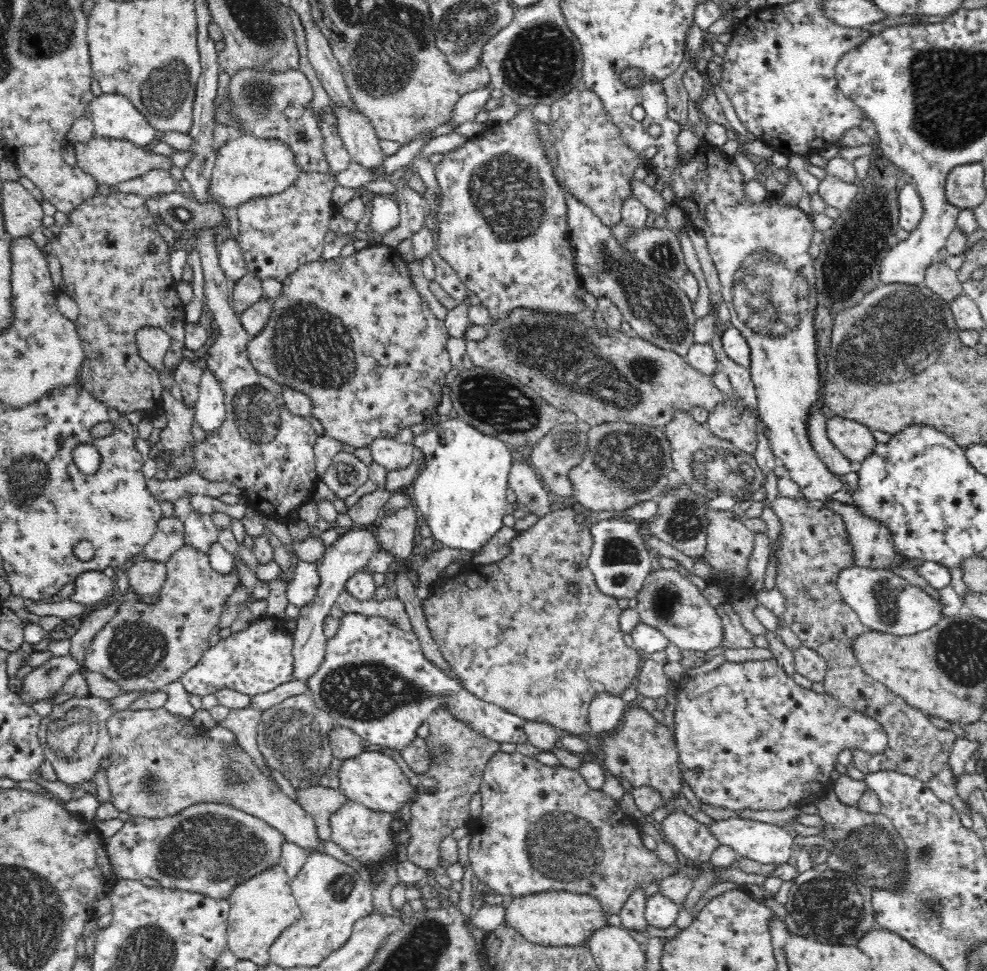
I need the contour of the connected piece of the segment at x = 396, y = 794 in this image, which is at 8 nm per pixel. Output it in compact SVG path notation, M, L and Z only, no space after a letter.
M363 752L356 758L343 762L340 773L340 787L347 798L367 806L370 810L389 814L398 822L405 823L400 811L408 801L416 802L417 788L410 784L408 776L396 764L393 757L385 752Z

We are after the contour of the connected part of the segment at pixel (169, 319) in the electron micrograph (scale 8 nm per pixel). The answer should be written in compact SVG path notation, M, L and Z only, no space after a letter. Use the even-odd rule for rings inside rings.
M123 192L98 194L89 198L67 215L68 222L62 226L60 234L52 238L51 254L60 262L63 283L66 286L65 294L78 306L78 316L73 323L84 349L84 362L78 374L78 384L114 409L125 413L141 410L152 416L162 408L163 390L156 369L139 355L135 341L136 332L143 326L156 326L170 334L172 344L164 356L163 365L167 372L174 372L183 360L186 314L185 305L175 293L176 282L170 273L168 246L157 230L158 225L143 205L143 200L142 196ZM150 244L158 246L158 252L154 256L147 253L147 246Z

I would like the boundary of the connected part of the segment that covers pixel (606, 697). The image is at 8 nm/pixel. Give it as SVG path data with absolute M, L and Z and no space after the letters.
M598 694L589 708L591 731L606 734L616 733L623 725L626 704L612 694Z

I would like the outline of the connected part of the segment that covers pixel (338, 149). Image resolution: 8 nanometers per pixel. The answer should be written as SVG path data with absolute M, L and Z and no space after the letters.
M331 108L328 109L327 113L325 123L321 123L318 119L320 132L324 135L324 153L326 153L326 159L328 159L328 163L330 163L330 170L335 173L346 172L348 166L350 166L350 162L353 160L350 158L349 152L343 145L341 138L337 135Z

